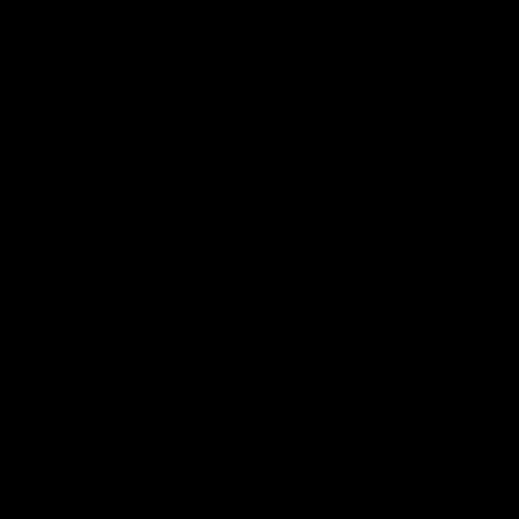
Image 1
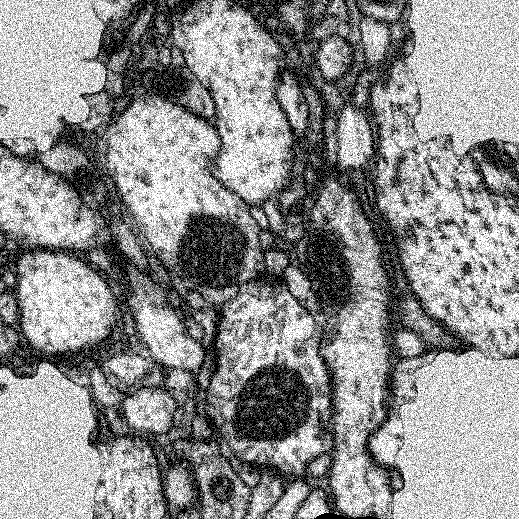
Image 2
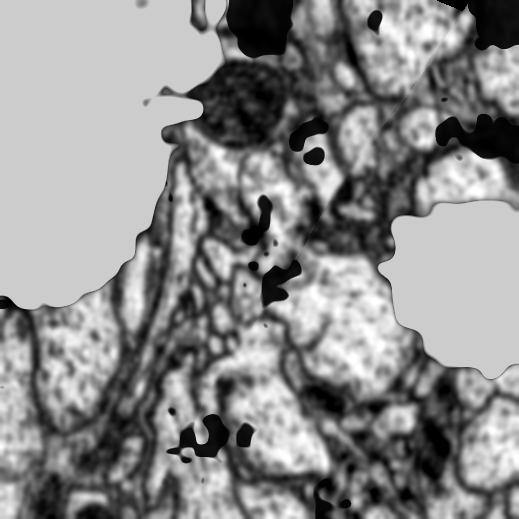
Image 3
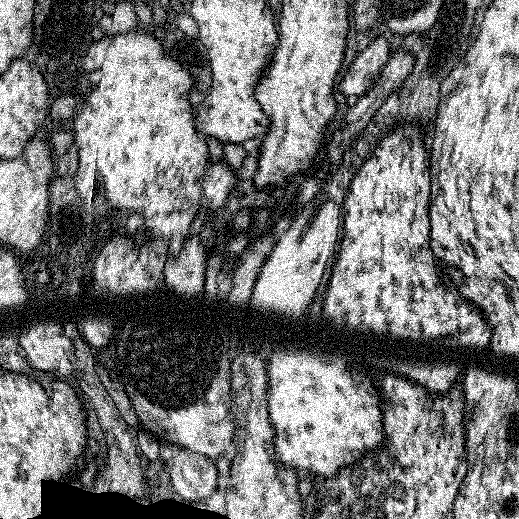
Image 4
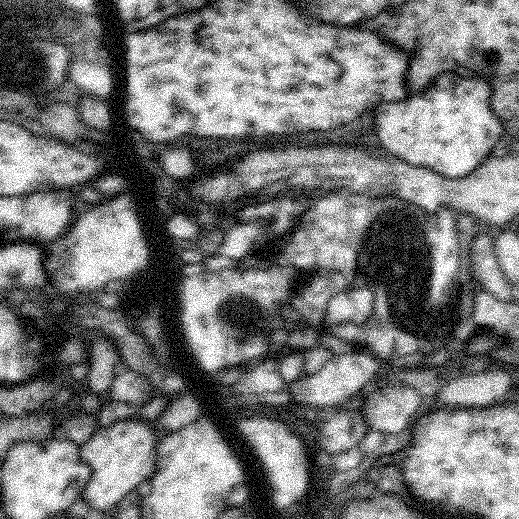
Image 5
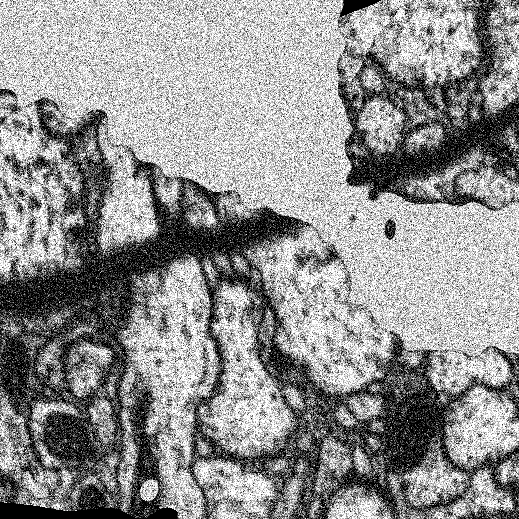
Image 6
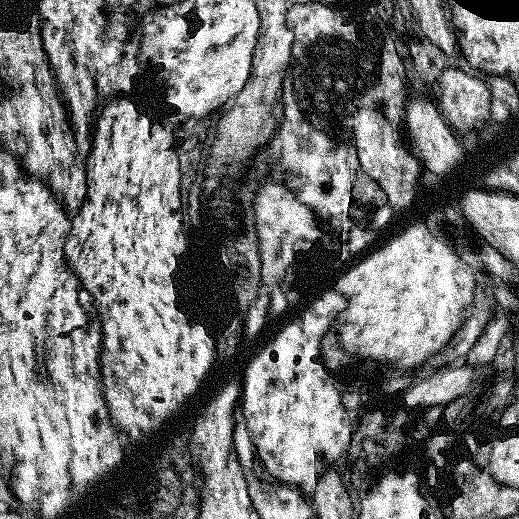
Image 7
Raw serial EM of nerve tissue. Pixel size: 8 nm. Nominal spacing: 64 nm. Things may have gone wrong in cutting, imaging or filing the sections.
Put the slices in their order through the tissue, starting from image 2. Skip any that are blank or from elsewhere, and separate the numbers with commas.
2, 5, 7, 3, 4, 6

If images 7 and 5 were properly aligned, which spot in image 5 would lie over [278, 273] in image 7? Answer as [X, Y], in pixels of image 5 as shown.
[219, 217]

